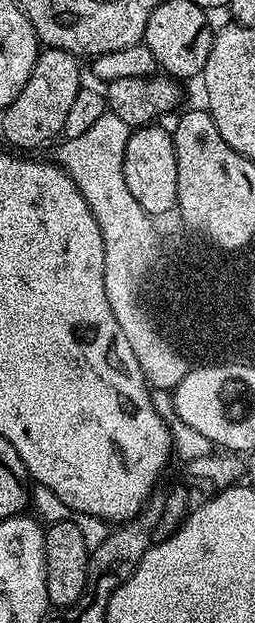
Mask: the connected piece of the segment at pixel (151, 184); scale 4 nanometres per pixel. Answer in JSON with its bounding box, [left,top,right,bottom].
[124,124,177,216]

